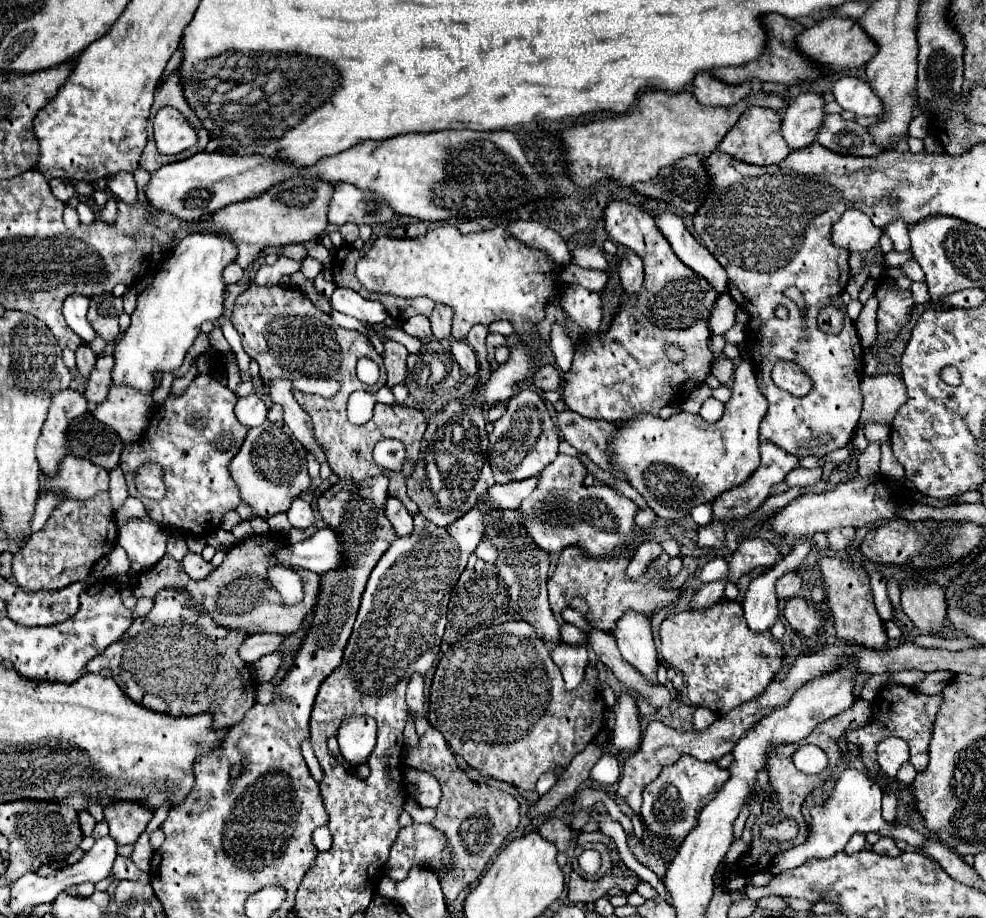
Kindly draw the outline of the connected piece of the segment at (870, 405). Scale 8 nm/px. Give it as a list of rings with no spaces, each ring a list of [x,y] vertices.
[[[892,374],[864,376],[860,382],[864,396],[860,422],[884,422],[892,424],[896,410],[906,402],[904,382]]]

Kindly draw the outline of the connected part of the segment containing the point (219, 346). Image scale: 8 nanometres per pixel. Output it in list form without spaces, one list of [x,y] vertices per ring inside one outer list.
[[[216,326],[210,334],[210,346],[214,346],[216,350],[220,350],[220,352],[226,352],[226,350],[230,350],[230,346],[228,346],[228,342],[226,342],[226,338],[222,336],[222,330],[220,330],[220,326]]]

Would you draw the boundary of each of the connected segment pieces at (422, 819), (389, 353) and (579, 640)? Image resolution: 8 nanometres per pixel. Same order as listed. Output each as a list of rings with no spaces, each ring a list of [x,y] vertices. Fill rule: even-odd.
[[[412,798],[406,802],[406,812],[412,816],[414,823],[431,823],[436,815],[434,808],[420,808]]]
[[[390,338],[382,340],[384,344],[384,366],[386,366],[386,374],[388,374],[388,382],[386,386],[394,386],[394,384],[402,384],[406,378],[406,356],[408,350]]]
[[[564,624],[564,626],[560,628],[560,632],[562,632],[562,640],[564,640],[564,642],[568,642],[568,644],[572,644],[572,646],[576,646],[576,644],[588,646],[588,640],[586,640],[584,632],[580,632],[578,628],[574,628],[572,624]]]

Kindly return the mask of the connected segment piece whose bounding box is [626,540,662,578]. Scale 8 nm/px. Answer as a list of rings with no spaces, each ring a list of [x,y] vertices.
[[[654,540],[642,542],[642,544],[636,548],[636,552],[634,552],[634,556],[632,556],[632,560],[630,560],[628,568],[626,568],[628,576],[632,576],[632,578],[642,576],[644,570],[646,570],[646,566],[648,566],[652,560],[656,560],[661,554],[662,547],[658,542],[654,542]]]

